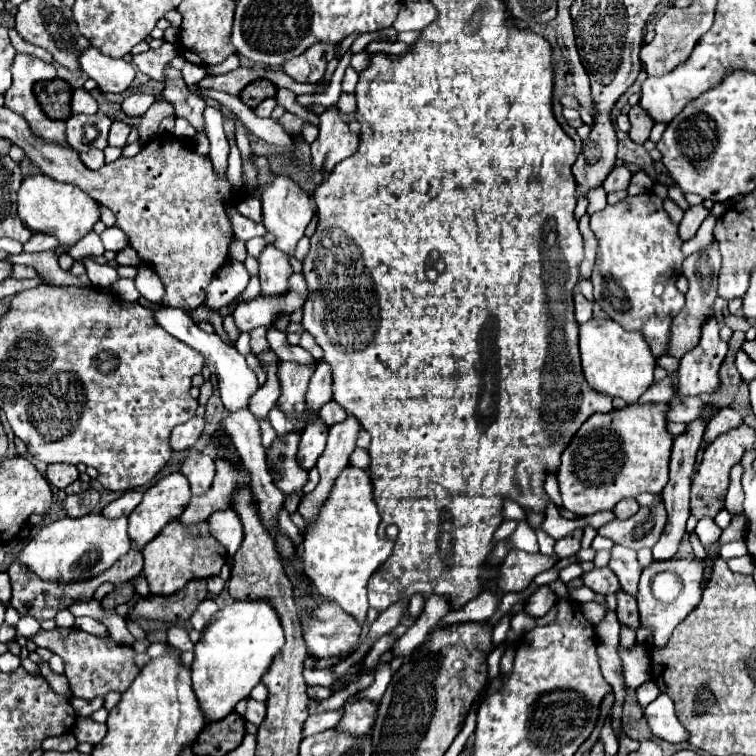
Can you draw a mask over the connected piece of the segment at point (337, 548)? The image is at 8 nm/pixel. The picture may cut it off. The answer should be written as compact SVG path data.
M348 465L336 477L328 499L324 501L316 519L308 525L306 535L304 535L304 553L302 553L304 573L308 575L308 579L314 581L316 589L326 599L334 599L344 611L348 611L362 625L364 625L366 611L368 611L368 599L366 599L368 579L390 557L392 547L394 547L394 543L388 541L386 537L384 539L378 537L378 533L376 533L378 523L380 523L380 515L378 515L378 509L376 509L376 503L374 503L374 497L372 497L370 477L364 473L364 470L354 467L354 465Z

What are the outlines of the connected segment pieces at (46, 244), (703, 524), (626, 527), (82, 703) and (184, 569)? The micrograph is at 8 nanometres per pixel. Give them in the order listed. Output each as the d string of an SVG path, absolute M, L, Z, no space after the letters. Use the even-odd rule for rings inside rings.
M34 233L32 239L28 243L24 243L22 247L24 247L24 251L50 251L50 249L58 247L58 241L52 239L52 235Z
M702 517L696 525L696 533L704 548L714 544L720 537L722 530L714 523L712 517Z
M658 505L656 509L640 507L636 515L632 515L626 521L610 521L604 527L598 529L602 537L610 537L614 543L640 549L640 547L654 547L660 539L666 523L666 511L664 505Z
M73 697L71 704L78 716L89 717L94 711L104 706L104 697L96 697L90 702Z
M170 521L164 527L164 531L160 531L160 535L156 535L156 539L152 539L152 543L148 543L148 547L144 547L142 553L144 553L142 575L148 581L150 595L174 595L192 579L208 579L208 577L218 575L220 567L226 563L226 549L210 535L208 523L204 523L204 521L196 523L196 525L182 525L180 521Z

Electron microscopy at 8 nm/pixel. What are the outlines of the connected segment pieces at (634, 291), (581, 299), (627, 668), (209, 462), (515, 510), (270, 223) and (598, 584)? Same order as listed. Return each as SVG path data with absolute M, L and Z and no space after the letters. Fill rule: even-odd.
M648 191L590 215L590 229L598 239L598 255L592 271L594 301L612 321L640 325L638 329L652 355L664 355L668 325L684 307L684 295L674 285L684 261L678 225L664 211L662 199Z
M580 291L574 293L574 313L578 323L586 323L592 317L592 303L586 301L586 297Z
M634 643L634 647L618 645L618 655L620 655L622 667L624 667L624 681L628 687L636 689L642 683L650 681L648 649L640 647L640 643Z
M192 451L182 461L180 471L190 481L192 495L204 495L204 491L208 491L208 487L212 487L212 479L216 475L216 465L210 455Z
M504 499L504 507L502 507L502 515L504 515L504 521L520 521L520 519L526 519L526 513L522 511L522 507L512 501L512 499Z
M276 175L274 181L260 191L260 201L262 201L262 217L264 217L264 227L268 233L276 237L272 243L278 251L284 255L292 255L296 249L296 243L300 237L304 237L304 229L314 217L314 207L310 203L310 193L302 189L298 183L294 183L288 175Z
M608 567L592 569L590 573L584 573L582 581L584 581L586 587L590 587L592 591L596 591L600 595L610 595L610 593L620 589L620 583L618 583L616 575Z

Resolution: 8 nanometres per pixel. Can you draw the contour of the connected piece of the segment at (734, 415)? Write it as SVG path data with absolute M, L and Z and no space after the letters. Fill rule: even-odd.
M730 407L718 409L716 415L714 415L714 417L708 421L708 425L706 425L706 431L704 431L704 435L702 435L702 445L708 447L718 435L730 431L732 427L736 427L736 425L740 425L740 423L742 423L742 417L740 417L738 411L734 411L734 409L730 409Z

